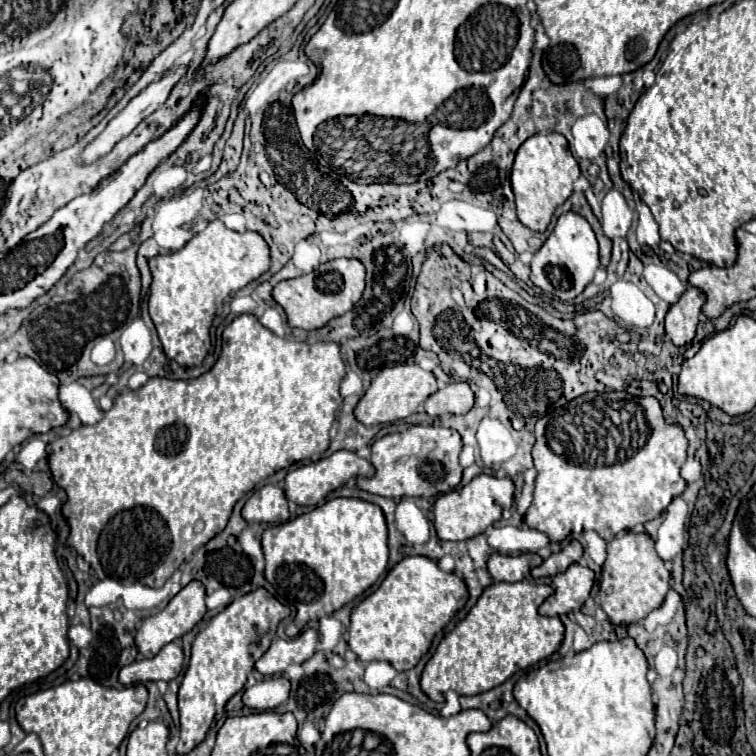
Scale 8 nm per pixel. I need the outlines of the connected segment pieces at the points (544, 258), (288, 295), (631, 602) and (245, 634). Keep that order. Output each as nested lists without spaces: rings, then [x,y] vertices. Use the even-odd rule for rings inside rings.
[[[566,212],[558,218],[552,234],[542,244],[542,248],[532,258],[532,272],[530,280],[542,288],[558,296],[560,300],[572,300],[584,292],[584,288],[594,280],[596,270],[600,268],[600,254],[598,254],[598,240],[588,224],[588,220],[576,212]]]
[[[356,258],[330,260],[326,264],[320,264],[314,272],[306,276],[276,284],[272,294],[274,294],[274,300],[286,310],[288,324],[292,328],[302,328],[308,332],[308,330],[322,328],[326,322],[330,322],[336,316],[342,316],[362,298],[364,274],[366,274],[366,268]]]
[[[626,532],[610,540],[604,572],[610,578],[610,584],[608,588],[600,590],[600,606],[608,614],[612,624],[628,626],[632,622],[644,620],[652,610],[660,608],[666,592],[670,590],[670,572],[666,570],[664,560],[656,554],[654,540],[646,532]]]
[[[258,588],[232,604],[228,604],[220,614],[216,614],[204,630],[192,642],[192,656],[184,680],[178,692],[180,708],[180,742],[176,746],[178,754],[188,754],[204,738],[213,724],[216,706],[226,706],[238,690],[244,688],[248,674],[254,670],[256,660],[268,650],[272,638],[276,636],[276,626],[286,618],[290,610],[280,604],[266,588]]]

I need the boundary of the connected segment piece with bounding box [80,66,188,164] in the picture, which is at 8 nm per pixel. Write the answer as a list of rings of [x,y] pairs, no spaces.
[[[188,66],[176,70],[170,76],[162,76],[160,80],[146,86],[138,96],[134,96],[126,104],[126,108],[108,122],[108,126],[102,130],[102,134],[98,134],[82,150],[80,164],[92,164],[98,158],[102,158],[104,154],[108,154],[116,146],[116,142],[120,142],[124,136],[128,136],[148,114],[152,114],[158,106],[162,106],[166,102],[172,86],[184,76],[186,70],[188,70]]]

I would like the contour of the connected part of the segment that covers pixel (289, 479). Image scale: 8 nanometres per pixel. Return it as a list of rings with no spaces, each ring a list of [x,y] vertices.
[[[340,450],[340,452],[334,452],[328,458],[304,464],[304,466],[288,472],[288,476],[284,480],[286,482],[284,484],[284,492],[286,492],[286,498],[292,500],[294,504],[300,504],[300,506],[318,506],[318,504],[324,502],[328,492],[344,486],[350,478],[354,478],[354,476],[372,476],[374,472],[376,472],[374,466],[368,460],[360,458],[356,452]]]

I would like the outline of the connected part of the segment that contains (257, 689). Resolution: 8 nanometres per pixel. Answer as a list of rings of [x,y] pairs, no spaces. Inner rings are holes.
[[[278,676],[278,678],[260,680],[254,686],[246,688],[242,700],[248,708],[274,710],[288,700],[288,694],[290,694],[290,682],[284,676]]]

